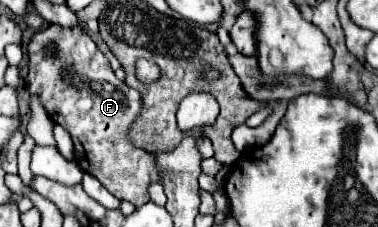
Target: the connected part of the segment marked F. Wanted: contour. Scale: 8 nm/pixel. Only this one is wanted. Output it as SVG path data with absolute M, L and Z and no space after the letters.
M48 25L28 43L30 93L38 95L54 123L60 123L74 141L74 157L82 171L94 175L112 195L136 207L150 201L148 187L160 181L154 155L134 147L128 129L142 109L142 97L118 81L108 59L82 27Z

